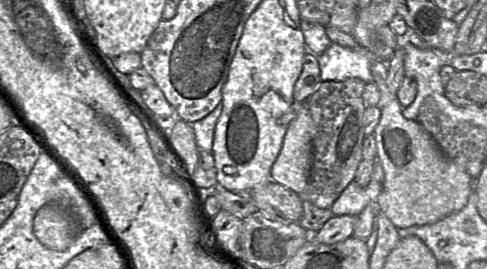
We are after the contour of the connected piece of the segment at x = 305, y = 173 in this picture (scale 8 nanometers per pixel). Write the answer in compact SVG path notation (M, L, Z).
M308 101L287 127L281 151L271 167L271 179L300 195L309 180L314 122Z

